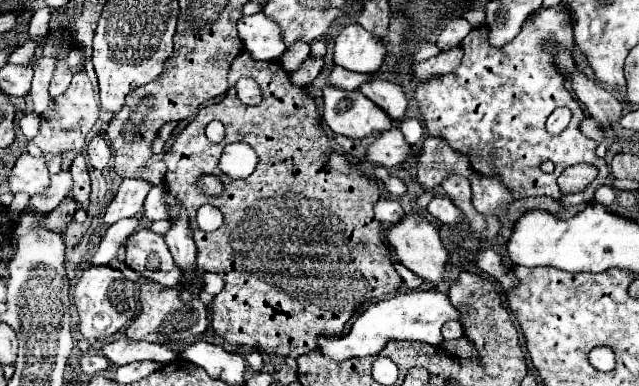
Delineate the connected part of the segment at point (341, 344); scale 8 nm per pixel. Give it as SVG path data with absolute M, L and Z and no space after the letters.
M437 290L412 291L400 293L387 301L377 301L370 304L361 314L361 317L353 323L351 331L343 337L319 337L317 349L331 361L345 361L353 357L367 357L377 355L381 347L389 339L409 339L409 341L421 341L429 345L441 345L443 335L441 327L447 319L459 321L459 311L449 303L447 295Z

